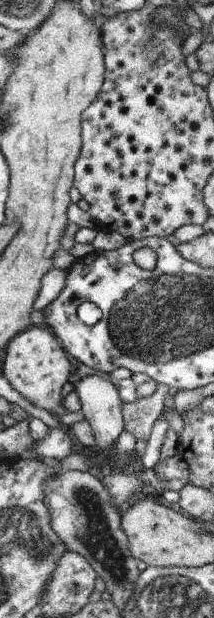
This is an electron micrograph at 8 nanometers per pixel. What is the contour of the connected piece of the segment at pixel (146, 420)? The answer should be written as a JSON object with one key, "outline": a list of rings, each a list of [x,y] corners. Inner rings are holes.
{"outline":[[[160,383],[154,392],[145,398],[132,403],[122,402],[123,429],[133,435],[136,440],[147,441],[152,423],[159,416],[164,405],[164,396],[168,387]]]}

